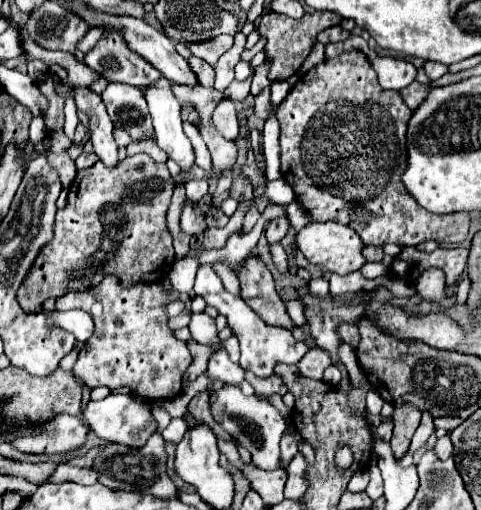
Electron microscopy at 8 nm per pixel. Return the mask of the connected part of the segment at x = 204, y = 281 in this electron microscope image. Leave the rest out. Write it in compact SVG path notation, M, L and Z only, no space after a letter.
M206 263L206 265L198 267L196 283L194 283L194 293L196 295L202 295L208 305L216 307L218 313L222 313L228 319L228 327L232 329L232 333L240 341L240 349L242 349L240 363L242 363L242 369L252 371L256 377L270 377L276 363L288 363L288 365L290 363L298 363L304 357L304 353L308 353L310 347L306 343L302 343L302 341L296 341L288 329L266 325L240 297L230 295L222 287L222 281L216 275L214 265Z

